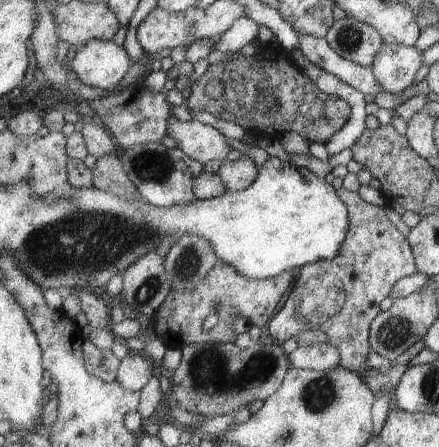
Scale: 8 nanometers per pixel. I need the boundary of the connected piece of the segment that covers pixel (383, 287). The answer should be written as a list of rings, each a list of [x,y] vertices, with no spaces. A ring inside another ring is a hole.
[[[338,189],[350,213],[350,231],[338,257],[320,260],[299,269],[299,282],[280,313],[271,319],[269,334],[276,343],[295,339],[308,330],[320,330],[340,350],[340,365],[363,376],[369,369],[370,328],[380,315],[380,303],[392,295],[401,279],[418,273],[414,250],[387,217],[384,206],[367,203],[357,191]]]

